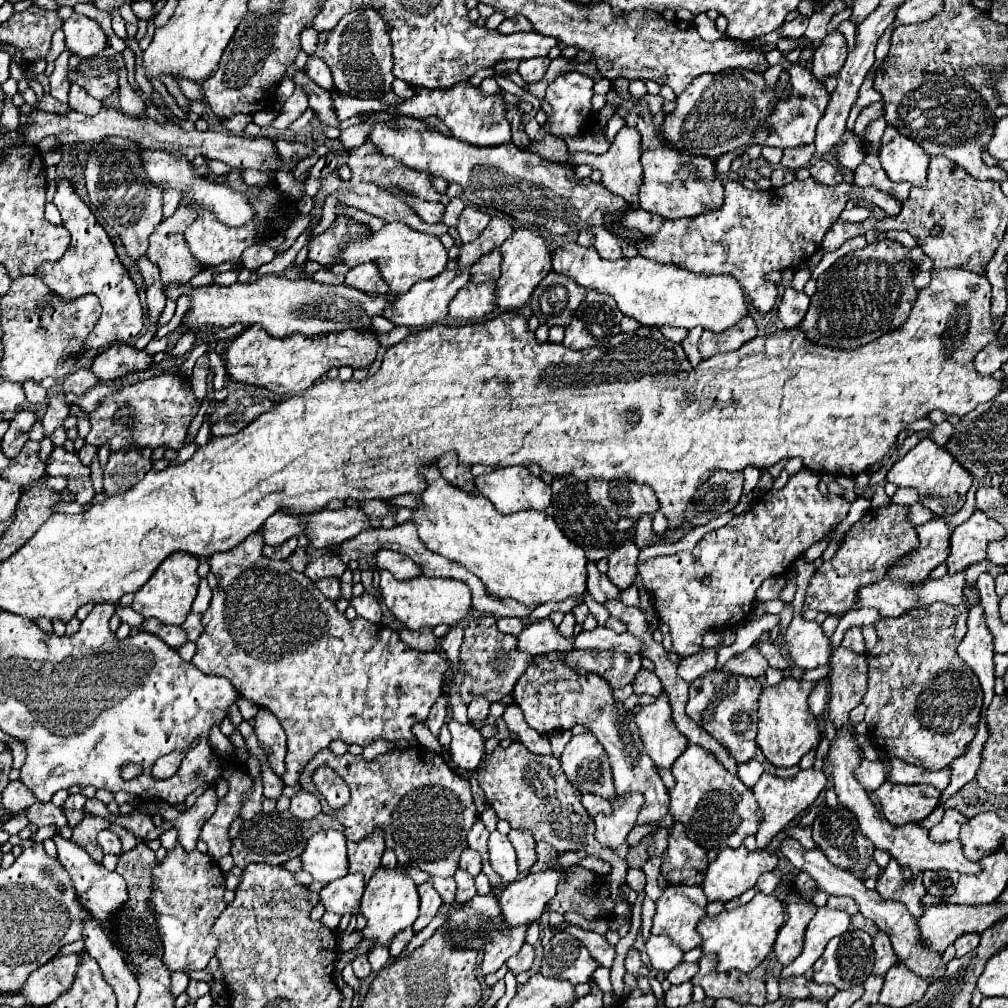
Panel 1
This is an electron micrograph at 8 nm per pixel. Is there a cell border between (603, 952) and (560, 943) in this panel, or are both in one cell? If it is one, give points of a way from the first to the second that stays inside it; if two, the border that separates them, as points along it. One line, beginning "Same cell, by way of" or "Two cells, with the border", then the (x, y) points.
Two cells, with the border (554, 935), (562, 931), (572, 934), (573, 936), (575, 936), (575, 938), (578, 938), (585, 945), (585, 948), (589, 950), (590, 955), (600, 965)

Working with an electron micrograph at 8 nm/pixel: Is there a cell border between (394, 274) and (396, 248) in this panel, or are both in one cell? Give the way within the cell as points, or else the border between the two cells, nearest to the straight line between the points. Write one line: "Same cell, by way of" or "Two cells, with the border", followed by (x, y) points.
Same cell, by way of (397, 261)

